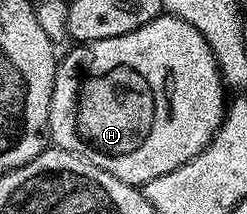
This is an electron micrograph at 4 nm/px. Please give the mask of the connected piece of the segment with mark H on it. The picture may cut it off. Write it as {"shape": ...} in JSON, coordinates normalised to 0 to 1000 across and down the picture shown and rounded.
{"shape":[[[656,75],[579,112],[579,131],[547,131],[547,150],[514,150],[498,168],[449,168],[433,187],[385,187],[291,220],[267,271],[243,276],[231,313],[231,350],[215,379],[215,444],[206,449],[206,505],[198,509],[194,640],[211,678],[235,701],[283,701],[328,738],[348,738],[368,766],[449,804],[482,841],[514,860],[571,879],[587,855],[757,766],[769,748],[810,720],[862,654],[862,631],[895,598],[895,556],[911,542],[919,509],[915,407],[895,374],[895,336],[879,318],[879,271],[854,243],[838,187],[773,112],[696,75]]]}

